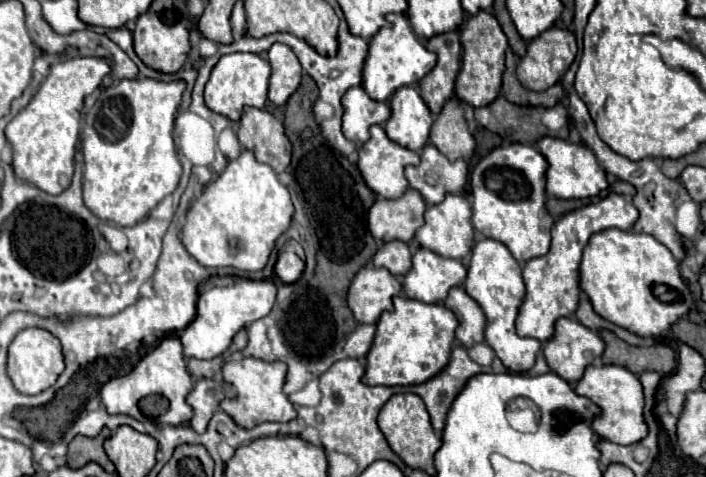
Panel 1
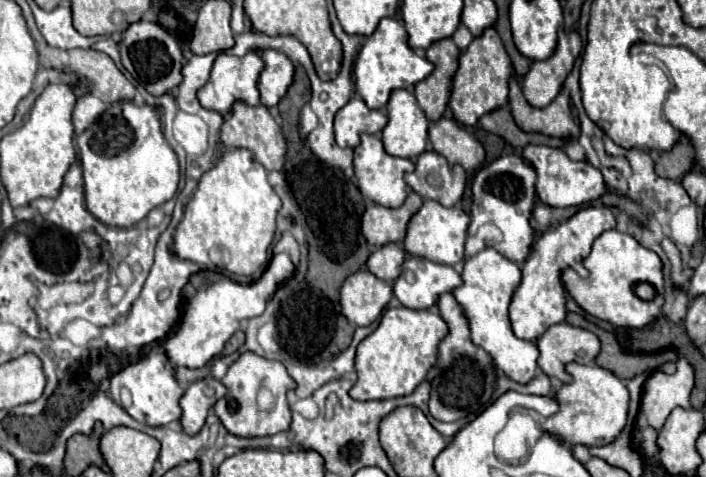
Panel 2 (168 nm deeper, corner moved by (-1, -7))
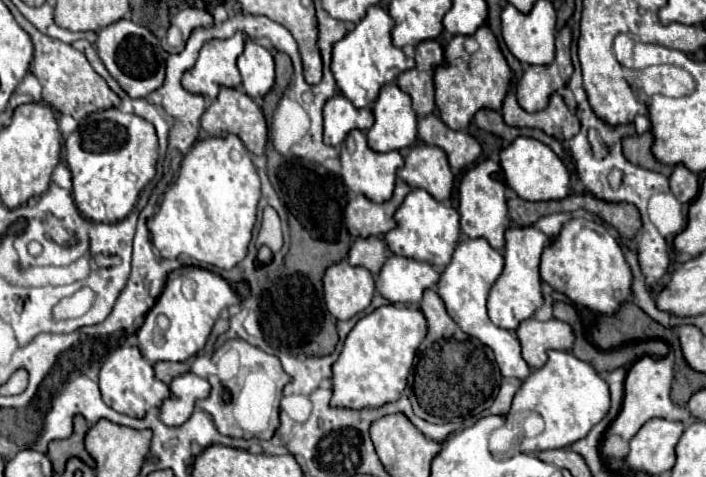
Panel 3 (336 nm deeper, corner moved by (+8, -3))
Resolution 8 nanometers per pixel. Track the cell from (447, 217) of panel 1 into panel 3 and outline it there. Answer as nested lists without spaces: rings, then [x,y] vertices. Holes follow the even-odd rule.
[[[413,189],[397,209],[395,223],[397,227],[385,235],[387,247],[395,255],[425,261],[437,269],[449,265],[459,241],[459,213],[453,207],[445,207],[423,189]]]

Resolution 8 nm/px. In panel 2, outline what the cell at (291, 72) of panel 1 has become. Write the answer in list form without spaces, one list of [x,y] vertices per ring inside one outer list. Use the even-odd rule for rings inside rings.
[[[274,49],[262,51],[262,61],[264,61],[264,69],[258,75],[260,103],[272,107],[286,95],[292,83],[294,65],[282,51],[274,51]]]

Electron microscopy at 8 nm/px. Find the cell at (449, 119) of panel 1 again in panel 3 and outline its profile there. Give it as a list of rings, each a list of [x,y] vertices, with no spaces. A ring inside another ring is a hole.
[[[437,115],[423,117],[417,123],[417,129],[423,143],[441,147],[447,153],[453,173],[461,173],[481,155],[481,145],[469,133],[449,129]]]

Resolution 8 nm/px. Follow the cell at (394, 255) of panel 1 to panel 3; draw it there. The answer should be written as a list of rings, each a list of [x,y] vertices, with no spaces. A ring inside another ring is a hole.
[[[367,237],[367,239],[357,239],[351,245],[349,251],[349,263],[359,265],[369,269],[373,275],[377,275],[389,255],[387,243],[381,237]]]

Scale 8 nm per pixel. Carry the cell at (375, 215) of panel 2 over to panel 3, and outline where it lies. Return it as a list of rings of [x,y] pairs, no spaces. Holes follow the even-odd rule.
[[[399,179],[393,197],[387,203],[371,203],[363,195],[351,199],[345,209],[345,223],[349,233],[357,237],[371,237],[371,235],[385,235],[387,231],[391,231],[395,227],[393,213],[403,203],[409,191],[411,187]]]

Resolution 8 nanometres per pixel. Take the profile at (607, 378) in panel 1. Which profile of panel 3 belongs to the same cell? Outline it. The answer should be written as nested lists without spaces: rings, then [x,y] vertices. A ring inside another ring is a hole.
[[[549,351],[549,361],[541,369],[533,369],[533,373],[521,383],[513,405],[506,414],[505,426],[516,432],[521,439],[521,451],[525,453],[539,453],[543,449],[561,449],[573,445],[575,441],[583,439],[593,425],[597,425],[611,409],[611,397],[607,381],[599,377],[591,363],[577,359],[573,353],[567,351]]]

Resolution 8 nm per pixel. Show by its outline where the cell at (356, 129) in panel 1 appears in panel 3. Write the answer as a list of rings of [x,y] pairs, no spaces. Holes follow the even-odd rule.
[[[345,95],[331,97],[323,107],[323,119],[325,119],[325,135],[323,141],[327,145],[341,145],[349,131],[361,129],[367,131],[375,119],[371,109],[357,109]]]

